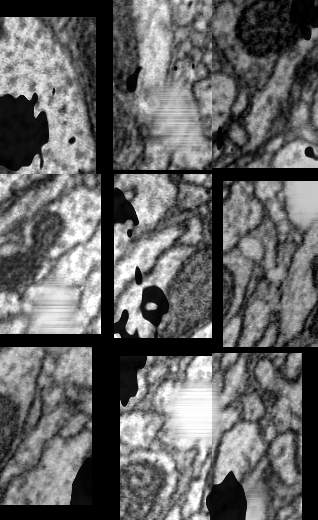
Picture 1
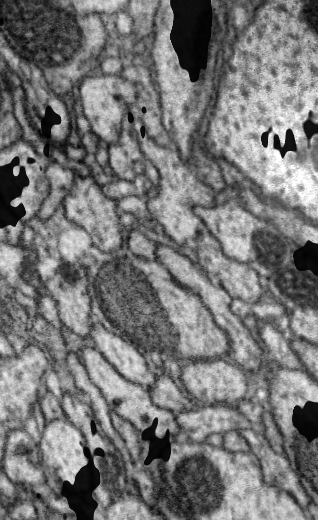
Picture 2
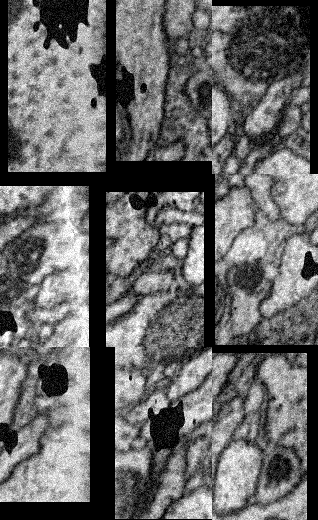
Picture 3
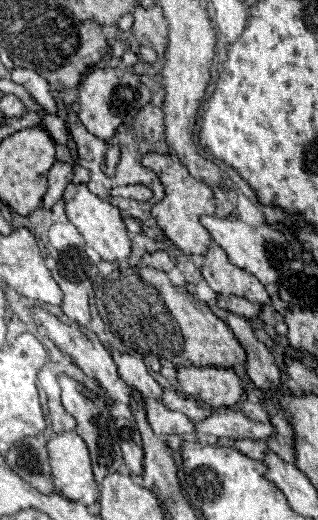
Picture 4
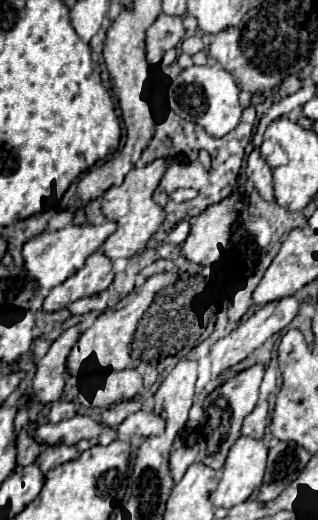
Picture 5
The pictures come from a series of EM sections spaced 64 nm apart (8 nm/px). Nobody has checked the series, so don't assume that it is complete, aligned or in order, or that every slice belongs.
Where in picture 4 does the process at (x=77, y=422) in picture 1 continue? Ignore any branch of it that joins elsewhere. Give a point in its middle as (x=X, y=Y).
(x=255, y=449)

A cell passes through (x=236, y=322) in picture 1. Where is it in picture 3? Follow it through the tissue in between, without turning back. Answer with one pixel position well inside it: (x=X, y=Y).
(x=193, y=371)

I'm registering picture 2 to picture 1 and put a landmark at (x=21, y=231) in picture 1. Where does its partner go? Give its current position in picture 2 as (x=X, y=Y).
(x=291, y=245)

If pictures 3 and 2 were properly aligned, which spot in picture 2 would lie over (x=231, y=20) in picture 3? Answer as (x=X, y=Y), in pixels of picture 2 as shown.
(x=77, y=6)

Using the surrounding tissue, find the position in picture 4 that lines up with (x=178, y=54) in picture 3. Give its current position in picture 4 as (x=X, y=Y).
(x=148, y=58)

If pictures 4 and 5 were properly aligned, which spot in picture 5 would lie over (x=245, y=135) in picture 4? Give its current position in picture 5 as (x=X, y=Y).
(x=72, y=135)

